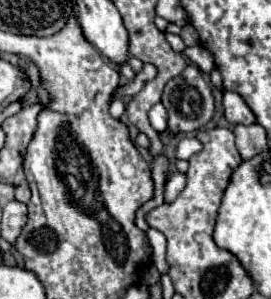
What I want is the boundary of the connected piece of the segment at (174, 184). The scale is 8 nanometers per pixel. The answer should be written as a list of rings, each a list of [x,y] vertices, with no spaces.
[[[174,173],[174,175],[170,177],[170,181],[166,183],[164,203],[172,203],[172,201],[178,197],[178,193],[184,189],[184,185],[186,185],[186,177],[184,177],[182,173]]]

